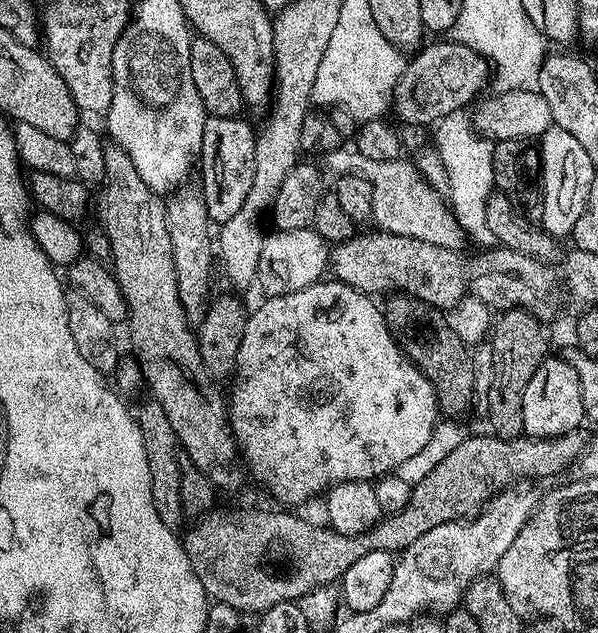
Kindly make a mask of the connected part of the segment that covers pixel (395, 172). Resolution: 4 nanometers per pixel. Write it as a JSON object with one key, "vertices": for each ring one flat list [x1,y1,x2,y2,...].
{"vertices":[[343,146,331,152,328,157,330,168,334,174,353,174,355,176,363,176,368,178,368,182,372,182,372,217,373,223,381,231,391,232,397,236,404,238,416,238,425,244,432,246,444,246,448,250,456,253,463,251,462,247,468,244,466,232,458,224,454,213,450,211,450,205,444,199,443,193,439,189,433,188,430,182,422,176,422,171,419,170,417,163,406,161,406,158,399,158,390,161,372,161,369,158,364,158,363,154,358,152,354,146]]}

